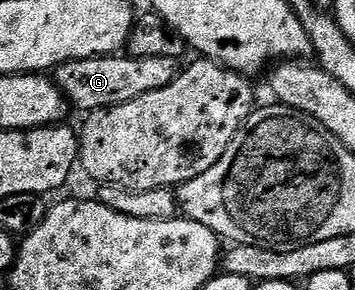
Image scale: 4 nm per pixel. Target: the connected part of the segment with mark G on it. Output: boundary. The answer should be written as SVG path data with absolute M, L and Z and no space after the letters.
M127 55L87 57L56 66L54 80L73 110L84 109L85 114L90 114L96 109L130 103L130 99L138 99L138 95L166 87L180 74L181 68L177 59L138 59Z

